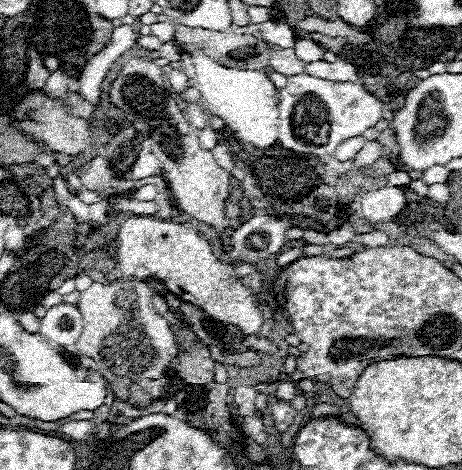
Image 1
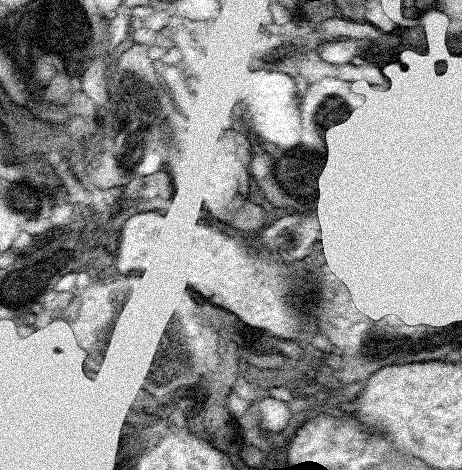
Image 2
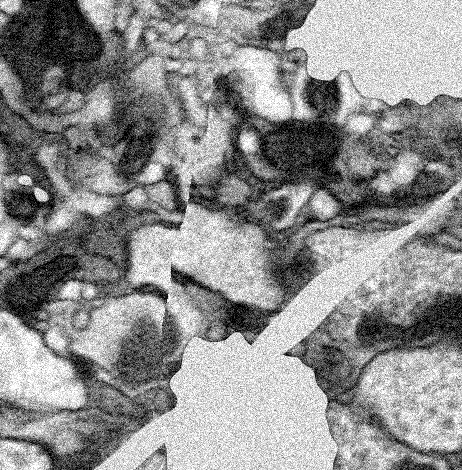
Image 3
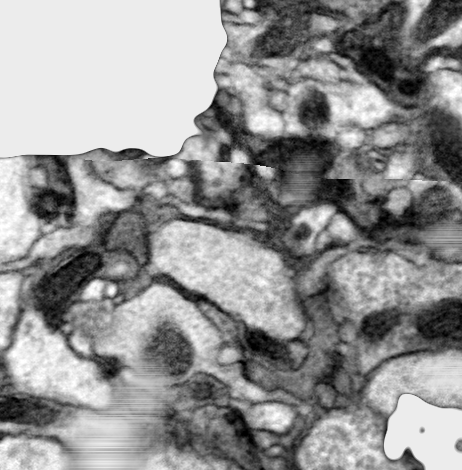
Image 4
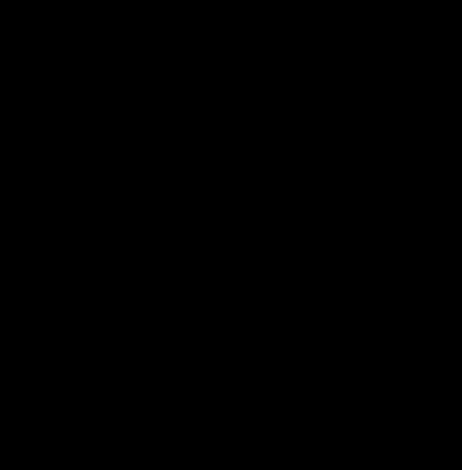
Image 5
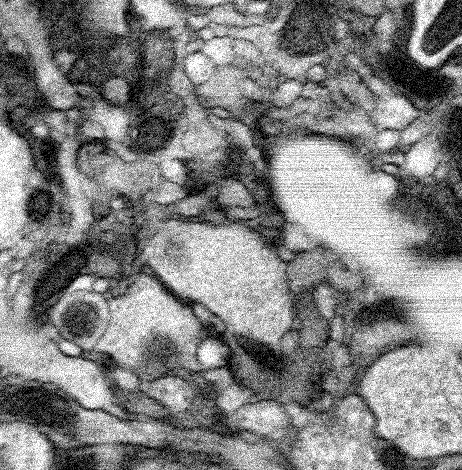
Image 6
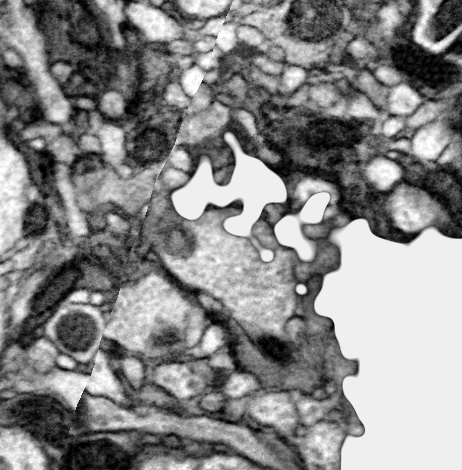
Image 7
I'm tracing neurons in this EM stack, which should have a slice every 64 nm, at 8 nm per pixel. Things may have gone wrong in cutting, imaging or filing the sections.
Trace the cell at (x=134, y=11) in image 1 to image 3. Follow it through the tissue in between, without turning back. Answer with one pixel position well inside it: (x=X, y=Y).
(x=144, y=5)

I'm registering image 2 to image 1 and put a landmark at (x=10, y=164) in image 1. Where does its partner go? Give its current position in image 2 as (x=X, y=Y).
(x=20, y=162)

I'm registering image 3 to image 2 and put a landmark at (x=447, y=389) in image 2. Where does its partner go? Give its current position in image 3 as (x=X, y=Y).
(x=432, y=375)

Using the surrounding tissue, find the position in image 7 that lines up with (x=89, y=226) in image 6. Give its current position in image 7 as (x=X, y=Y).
(x=85, y=239)

